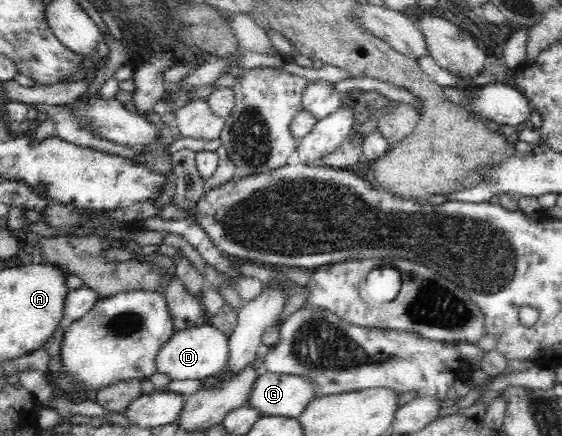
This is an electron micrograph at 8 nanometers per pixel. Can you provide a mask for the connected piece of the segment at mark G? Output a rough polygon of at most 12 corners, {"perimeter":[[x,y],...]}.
{"perimeter":[[262,371],[246,403],[298,417],[315,397],[304,376]]}

